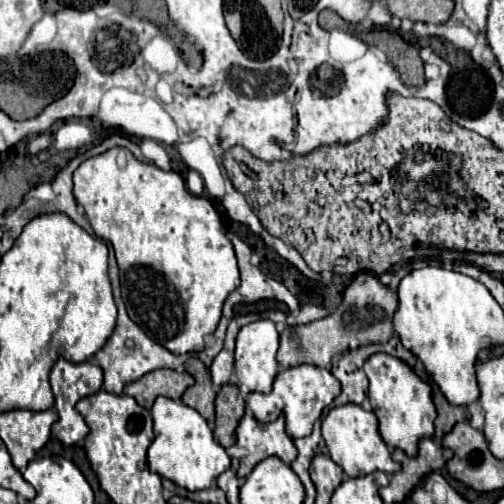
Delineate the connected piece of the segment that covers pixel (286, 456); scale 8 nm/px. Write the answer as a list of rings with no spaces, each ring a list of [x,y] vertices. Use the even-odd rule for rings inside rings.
[[[247,413],[236,429],[236,445],[245,451],[237,477],[247,477],[259,461],[271,455],[279,457],[287,465],[297,457],[297,447],[287,435],[283,414],[273,423],[261,423]]]

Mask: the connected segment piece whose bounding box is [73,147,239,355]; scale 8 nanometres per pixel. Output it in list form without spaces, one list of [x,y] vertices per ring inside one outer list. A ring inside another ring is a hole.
[[[113,147],[83,161],[73,173],[73,197],[83,205],[95,235],[109,241],[115,249],[121,271],[123,303],[131,319],[149,339],[177,355],[203,351],[205,337],[215,331],[221,319],[223,301],[239,285],[235,251],[211,201],[191,195],[179,173],[137,161],[125,147]]]

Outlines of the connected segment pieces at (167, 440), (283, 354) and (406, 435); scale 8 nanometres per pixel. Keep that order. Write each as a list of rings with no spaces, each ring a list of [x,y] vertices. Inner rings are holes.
[[[157,397],[151,415],[155,421],[155,439],[147,451],[149,469],[189,491],[213,487],[217,477],[229,469],[231,461],[219,441],[215,441],[207,421],[195,409],[169,397]]]
[[[359,273],[353,283],[343,293],[343,303],[325,319],[313,321],[309,325],[287,327],[281,333],[281,347],[277,353],[277,363],[287,367],[297,367],[301,363],[309,363],[315,367],[329,367],[331,357],[345,351],[355,349],[359,345],[369,343],[387,343],[393,337],[393,315],[397,311],[397,295],[379,283],[375,275]],[[299,337],[299,347],[297,347]]]
[[[387,353],[371,355],[363,369],[369,377],[369,401],[379,419],[381,439],[389,447],[405,451],[407,457],[415,457],[419,451],[419,441],[423,437],[433,437],[433,421],[437,413],[431,401],[429,383],[423,383],[401,359]]]

